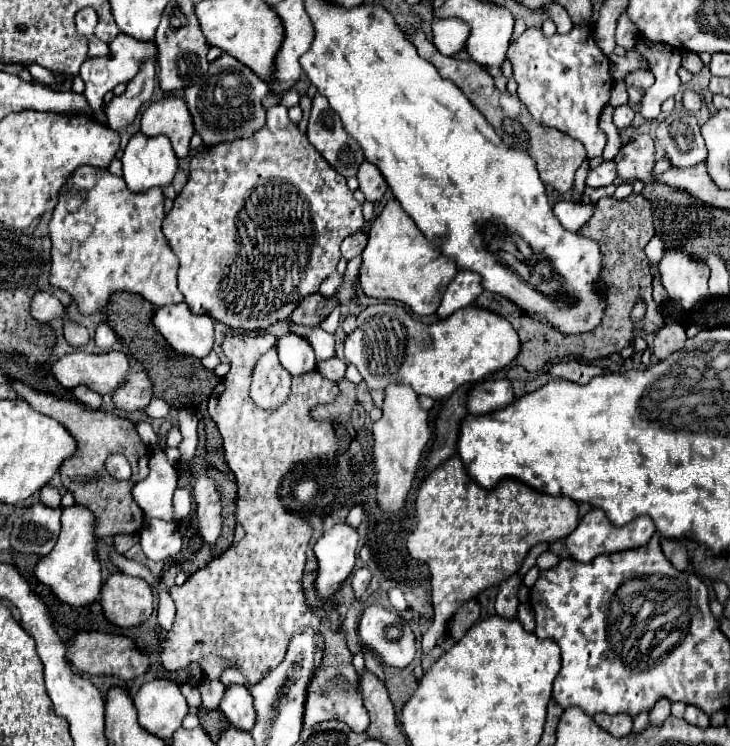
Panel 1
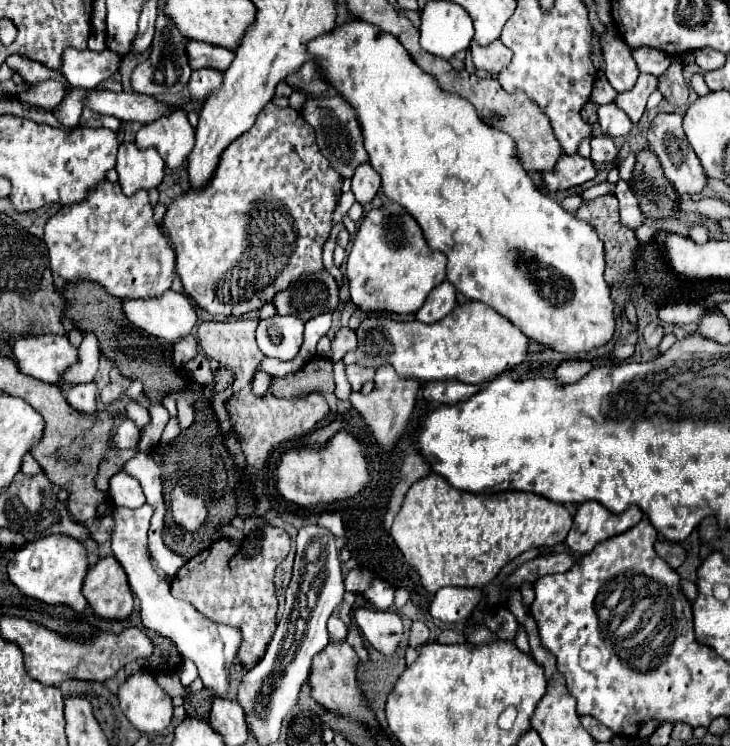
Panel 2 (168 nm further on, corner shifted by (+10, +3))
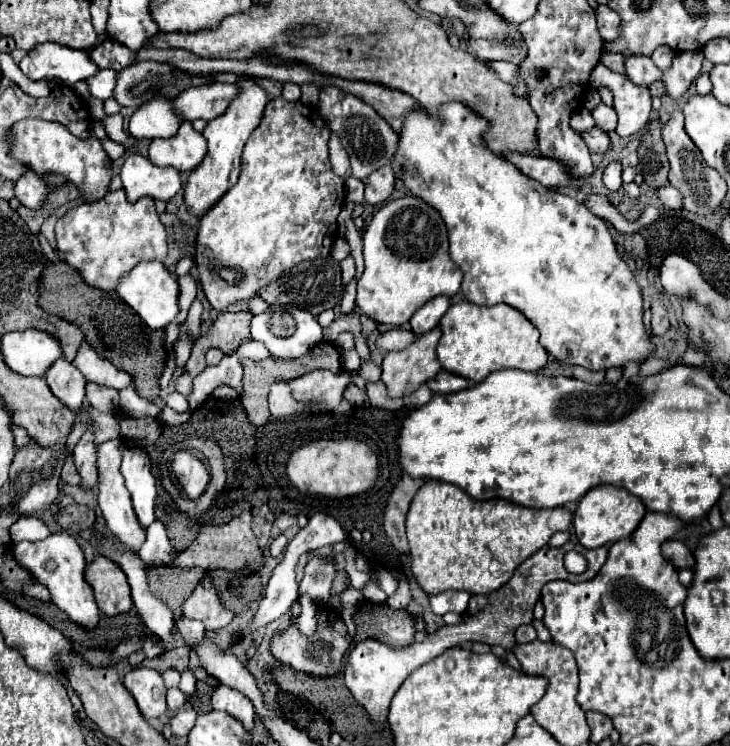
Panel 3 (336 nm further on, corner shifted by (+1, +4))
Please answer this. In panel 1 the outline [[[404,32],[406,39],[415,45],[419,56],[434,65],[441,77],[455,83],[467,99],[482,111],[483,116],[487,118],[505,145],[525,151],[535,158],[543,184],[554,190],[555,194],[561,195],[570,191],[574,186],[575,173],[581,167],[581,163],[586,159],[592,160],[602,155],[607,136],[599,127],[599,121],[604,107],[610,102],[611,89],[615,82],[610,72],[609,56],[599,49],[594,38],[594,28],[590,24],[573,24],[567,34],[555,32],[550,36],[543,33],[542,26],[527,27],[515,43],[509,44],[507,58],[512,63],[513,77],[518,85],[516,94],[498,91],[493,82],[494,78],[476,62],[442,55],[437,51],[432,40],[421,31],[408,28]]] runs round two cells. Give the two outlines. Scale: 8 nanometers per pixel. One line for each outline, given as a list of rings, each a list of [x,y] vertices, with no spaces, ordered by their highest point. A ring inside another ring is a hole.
[[[590,24],[575,25],[567,34],[546,36],[542,26],[527,27],[523,34],[509,44],[507,58],[512,63],[513,77],[518,85],[516,96],[526,105],[536,123],[563,131],[567,136],[580,141],[584,145],[587,159],[595,159],[602,155],[606,143],[606,133],[599,127],[601,113],[609,104],[611,89],[614,85],[610,72],[609,56],[603,54],[595,41],[594,28]]]
[[[408,28],[404,32],[406,39],[415,45],[419,56],[434,65],[441,77],[455,83],[467,96],[467,99],[479,111],[482,111],[483,116],[487,118],[487,121],[505,145],[509,148],[525,151],[535,158],[539,176],[546,187],[554,190],[557,195],[567,193],[573,188],[575,173],[581,167],[581,163],[587,159],[584,145],[580,141],[567,136],[563,131],[536,123],[531,112],[520,101],[519,97],[516,94],[498,91],[493,82],[494,78],[476,62],[463,61],[457,59],[457,57],[442,55],[437,51],[432,40],[429,40],[424,33],[416,31],[414,28]]]

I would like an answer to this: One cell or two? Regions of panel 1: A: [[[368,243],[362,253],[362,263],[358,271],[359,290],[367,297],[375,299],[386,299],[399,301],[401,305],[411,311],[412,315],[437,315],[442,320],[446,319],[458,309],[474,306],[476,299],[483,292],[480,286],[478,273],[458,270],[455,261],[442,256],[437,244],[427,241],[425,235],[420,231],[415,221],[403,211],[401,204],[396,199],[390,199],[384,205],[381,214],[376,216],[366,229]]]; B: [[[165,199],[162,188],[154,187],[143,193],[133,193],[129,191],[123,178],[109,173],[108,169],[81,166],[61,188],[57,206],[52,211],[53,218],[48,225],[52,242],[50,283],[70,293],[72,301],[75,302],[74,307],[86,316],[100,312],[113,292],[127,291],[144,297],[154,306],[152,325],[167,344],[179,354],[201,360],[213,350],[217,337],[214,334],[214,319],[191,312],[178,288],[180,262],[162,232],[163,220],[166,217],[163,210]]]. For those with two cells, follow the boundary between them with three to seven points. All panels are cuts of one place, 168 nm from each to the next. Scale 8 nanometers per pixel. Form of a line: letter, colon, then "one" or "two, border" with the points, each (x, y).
A: two, border (458, 270), (446, 286), (436, 312)
B: two, border (184, 302), (169, 303), (154, 306)

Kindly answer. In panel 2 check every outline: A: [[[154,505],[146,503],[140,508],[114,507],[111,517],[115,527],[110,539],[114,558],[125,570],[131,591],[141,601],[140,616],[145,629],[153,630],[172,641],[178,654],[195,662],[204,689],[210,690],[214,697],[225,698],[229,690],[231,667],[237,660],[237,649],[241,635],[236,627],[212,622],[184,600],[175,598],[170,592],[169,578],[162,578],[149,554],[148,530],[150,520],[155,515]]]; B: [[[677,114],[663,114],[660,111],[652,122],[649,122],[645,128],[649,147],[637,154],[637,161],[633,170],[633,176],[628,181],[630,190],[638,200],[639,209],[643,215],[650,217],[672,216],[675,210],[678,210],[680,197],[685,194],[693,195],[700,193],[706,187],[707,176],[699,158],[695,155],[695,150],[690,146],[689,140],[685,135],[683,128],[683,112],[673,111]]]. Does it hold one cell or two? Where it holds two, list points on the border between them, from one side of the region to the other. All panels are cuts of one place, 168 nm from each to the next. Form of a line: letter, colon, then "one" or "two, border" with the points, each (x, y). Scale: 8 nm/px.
A: one
B: two, border (649, 146), (659, 160), (664, 176), (680, 196)

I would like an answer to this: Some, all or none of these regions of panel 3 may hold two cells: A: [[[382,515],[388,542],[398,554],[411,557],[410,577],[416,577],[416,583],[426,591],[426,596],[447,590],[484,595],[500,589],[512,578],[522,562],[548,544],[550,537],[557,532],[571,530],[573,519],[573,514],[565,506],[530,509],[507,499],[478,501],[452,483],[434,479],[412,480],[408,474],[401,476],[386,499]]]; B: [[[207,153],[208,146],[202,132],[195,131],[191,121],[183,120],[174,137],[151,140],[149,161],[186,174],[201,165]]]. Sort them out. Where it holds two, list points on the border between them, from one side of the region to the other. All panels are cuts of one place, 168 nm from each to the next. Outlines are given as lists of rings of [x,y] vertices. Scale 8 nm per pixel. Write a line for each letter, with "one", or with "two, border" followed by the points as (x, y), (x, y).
A: two, border (425, 480), (411, 499), (404, 521), (408, 554)
B: one

